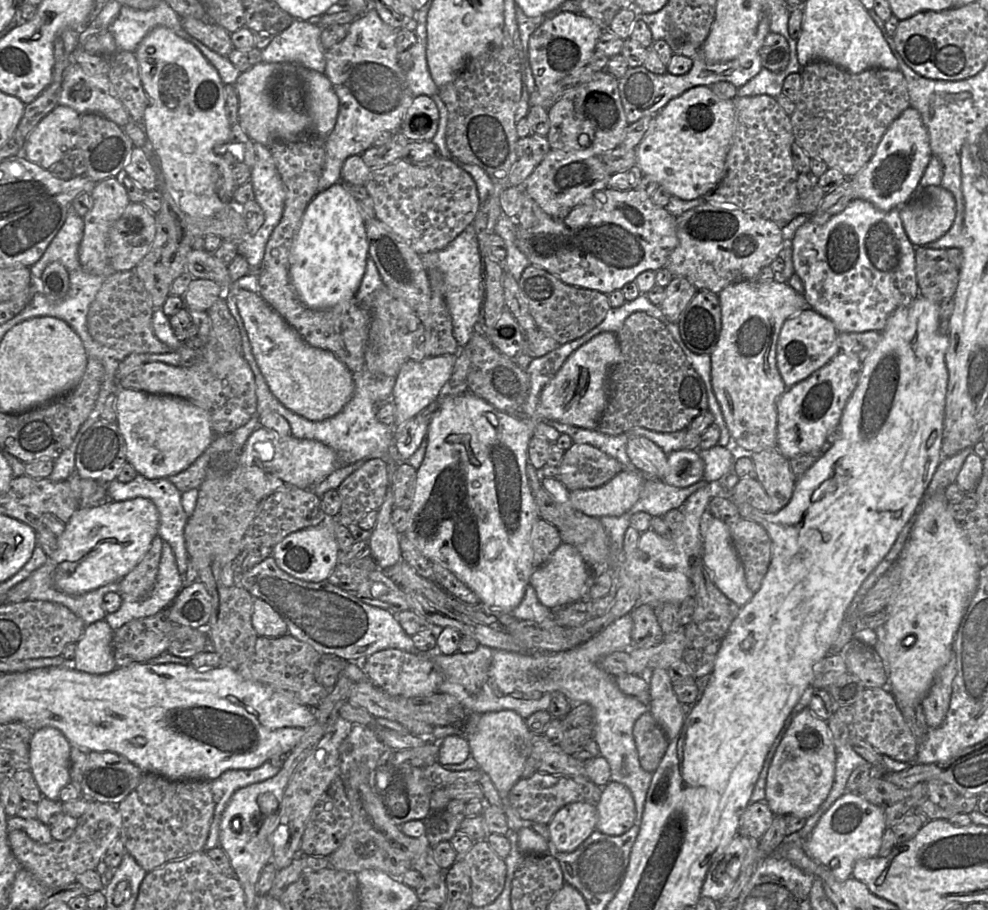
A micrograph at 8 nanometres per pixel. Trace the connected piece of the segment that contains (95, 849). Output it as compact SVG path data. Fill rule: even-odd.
M91 801L87 811L78 819L75 831L66 840L42 844L32 840L22 830L13 830L8 834L8 841L22 867L46 887L55 888L76 882L76 877L87 870L95 870L106 850L119 838L121 825L121 815L116 805Z

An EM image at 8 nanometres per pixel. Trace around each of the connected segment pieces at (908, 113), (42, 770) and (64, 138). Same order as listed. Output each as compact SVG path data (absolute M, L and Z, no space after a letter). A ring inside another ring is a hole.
M909 106L888 127L873 156L852 178L854 199L863 199L882 211L905 205L919 191L921 177L932 158L929 134L917 109Z
M53 727L33 732L29 742L30 771L42 797L58 801L61 789L70 783L71 744Z
M57 105L28 135L25 158L48 169L77 146L79 131L80 114L70 107Z

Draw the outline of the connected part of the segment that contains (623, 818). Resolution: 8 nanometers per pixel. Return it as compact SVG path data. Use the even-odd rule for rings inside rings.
M610 781L602 787L597 811L596 829L607 835L622 835L635 823L634 798L625 785L616 781Z

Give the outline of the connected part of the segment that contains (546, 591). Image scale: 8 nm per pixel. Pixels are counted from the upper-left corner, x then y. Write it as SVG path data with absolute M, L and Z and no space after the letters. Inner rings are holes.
M561 543L548 560L534 570L529 585L534 588L541 604L554 610L584 598L587 593L587 579L586 562L577 548L571 544Z

